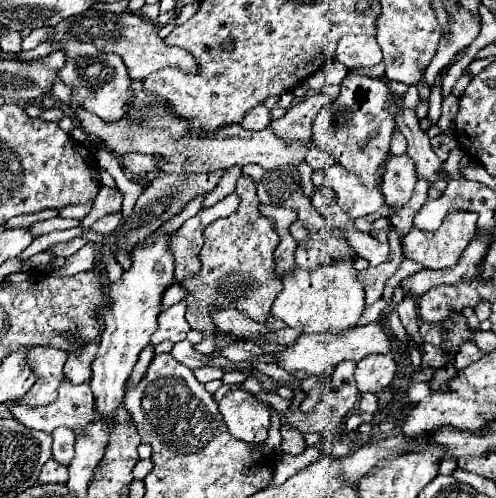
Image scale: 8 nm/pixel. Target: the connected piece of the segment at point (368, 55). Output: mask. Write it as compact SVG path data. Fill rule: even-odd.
M347 35L339 41L337 47L339 61L351 69L351 67L373 67L377 65L381 57L381 49L373 37L367 35Z

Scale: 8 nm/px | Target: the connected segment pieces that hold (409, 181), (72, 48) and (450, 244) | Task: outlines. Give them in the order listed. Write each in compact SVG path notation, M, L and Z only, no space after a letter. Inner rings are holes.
M393 155L383 175L383 195L385 195L385 203L391 209L387 219L397 215L403 209L403 205L411 199L415 183L417 183L417 175L411 157Z
M67 41L61 45L41 43L43 49L61 49L67 55L65 67L59 71L59 77L67 87L71 87L71 105L83 105L89 113L95 113L103 121L119 121L119 117L125 117L129 111L129 105L133 101L133 89L131 89L131 77L127 73L127 67L123 65L121 57L103 53L91 43L79 43L79 41Z
M449 213L447 219L443 221L443 225L433 233L419 231L419 229L413 227L403 239L403 257L411 259L411 261L415 261L423 267L451 269L459 263L459 257L463 255L463 249L467 249L467 245L475 237L475 231L477 231L475 213Z

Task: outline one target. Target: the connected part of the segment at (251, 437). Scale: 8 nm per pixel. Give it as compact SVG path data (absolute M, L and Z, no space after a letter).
M243 389L229 391L219 403L219 413L225 419L229 433L249 443L263 443L267 439L271 411L273 407L269 403L259 401L253 393Z

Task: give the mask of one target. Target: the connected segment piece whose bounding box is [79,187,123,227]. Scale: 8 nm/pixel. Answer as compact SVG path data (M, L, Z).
M101 187L97 199L93 201L91 211L81 219L79 227L91 227L97 219L109 215L109 213L119 213L121 211L121 203L123 203L123 195L119 189L111 189L111 187Z

